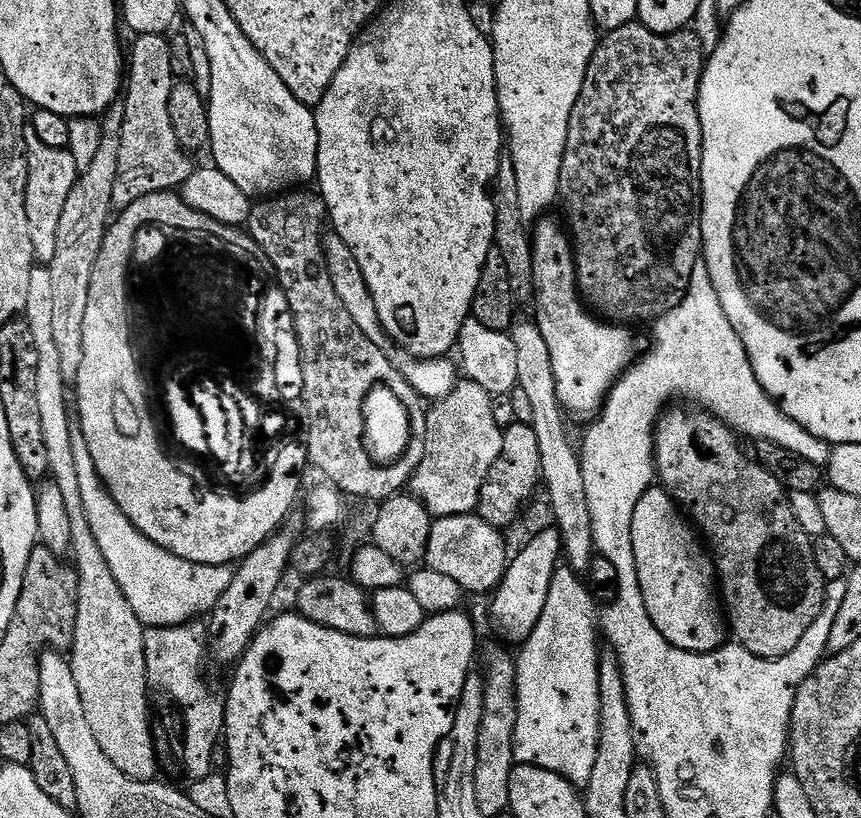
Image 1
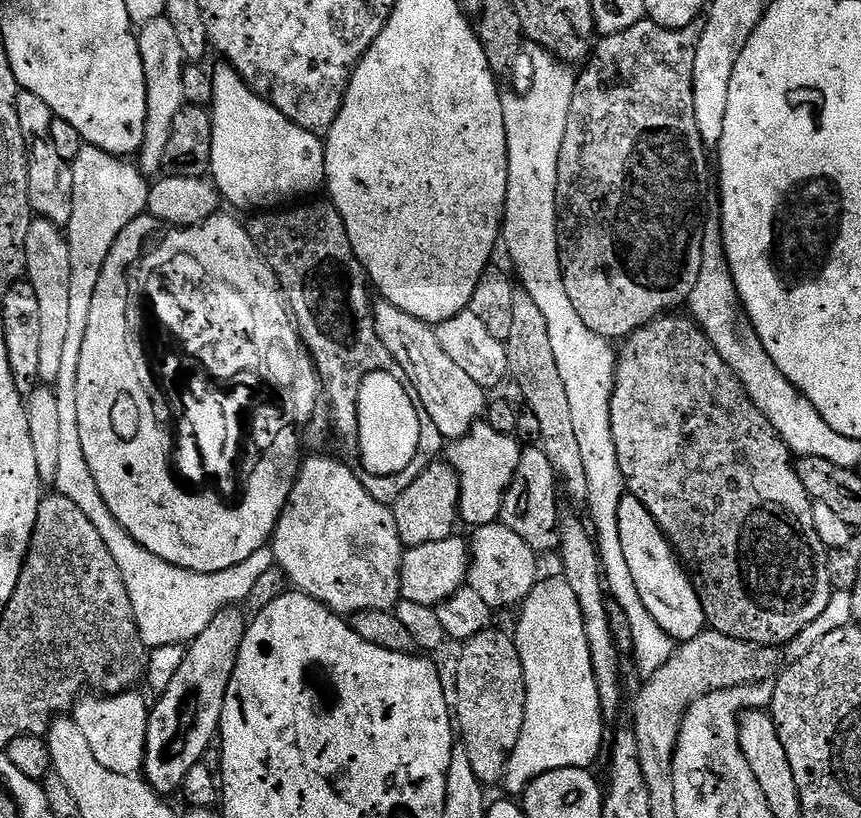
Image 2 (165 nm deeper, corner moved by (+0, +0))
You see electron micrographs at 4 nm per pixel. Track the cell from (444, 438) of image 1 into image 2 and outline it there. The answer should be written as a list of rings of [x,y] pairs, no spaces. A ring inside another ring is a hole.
[[[477,422],[465,436],[446,448],[446,463],[456,471],[460,483],[460,520],[473,529],[499,521],[506,490],[518,470],[522,445],[515,435],[498,434],[494,426]]]

